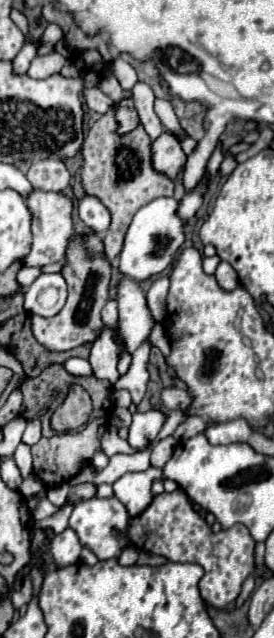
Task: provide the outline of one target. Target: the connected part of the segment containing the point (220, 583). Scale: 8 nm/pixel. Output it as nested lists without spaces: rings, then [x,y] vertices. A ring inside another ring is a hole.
[[[174,490],[172,494],[160,494],[152,500],[152,504],[136,518],[130,518],[128,528],[130,540],[136,548],[144,548],[146,552],[160,554],[170,562],[194,562],[204,568],[204,578],[200,580],[202,598],[214,608],[226,608],[232,604],[242,588],[244,576],[254,572],[254,564],[244,572],[244,562],[254,560],[254,540],[246,526],[236,524],[230,530],[220,530],[214,534],[206,520],[198,516],[198,512],[188,504],[184,490]]]

